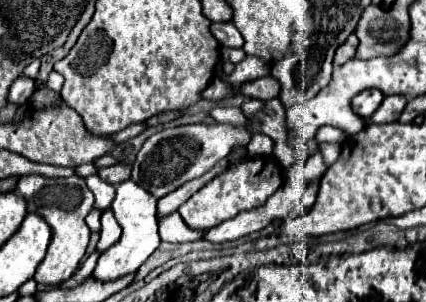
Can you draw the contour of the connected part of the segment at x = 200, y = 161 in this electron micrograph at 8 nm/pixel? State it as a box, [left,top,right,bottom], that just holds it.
[131,124,249,200]

